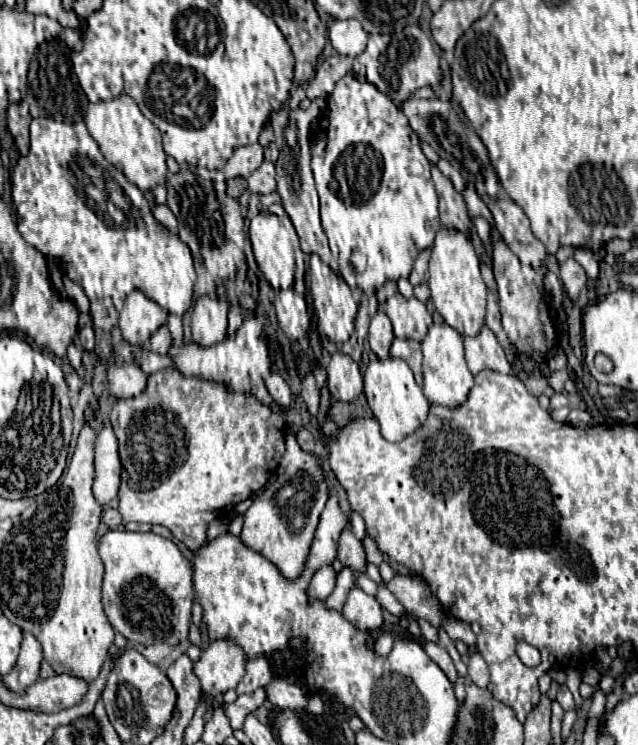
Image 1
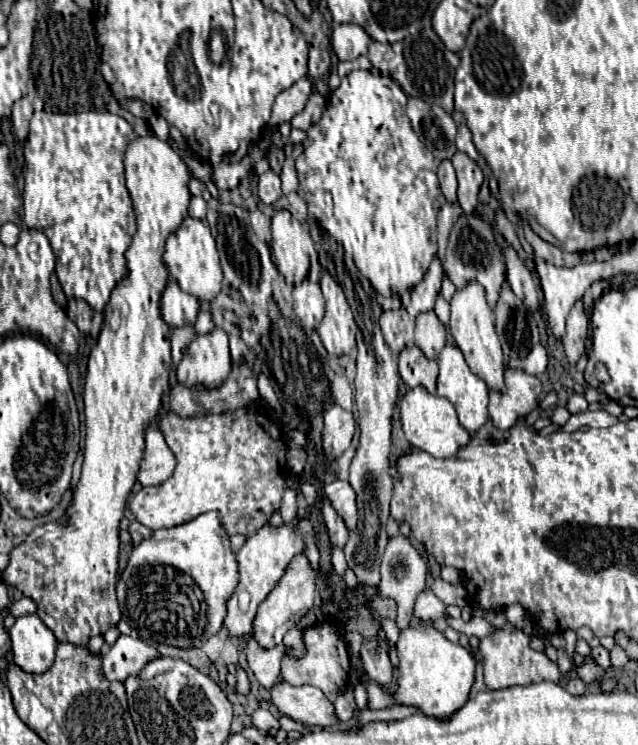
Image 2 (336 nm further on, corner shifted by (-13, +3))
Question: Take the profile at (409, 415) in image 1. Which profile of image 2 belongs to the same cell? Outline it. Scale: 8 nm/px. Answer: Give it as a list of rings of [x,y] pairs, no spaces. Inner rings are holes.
[[[426,388],[408,390],[402,396],[398,408],[400,408],[402,428],[404,428],[408,442],[414,448],[432,454],[434,458],[456,456],[460,452],[460,448],[464,448],[470,442],[470,434],[460,426],[452,402],[446,398],[440,398],[440,396],[432,396]]]

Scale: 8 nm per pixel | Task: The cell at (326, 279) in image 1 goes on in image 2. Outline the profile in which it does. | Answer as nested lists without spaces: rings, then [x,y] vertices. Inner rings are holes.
[[[326,272],[320,278],[320,286],[324,292],[325,315],[322,324],[318,326],[318,334],[332,356],[350,354],[356,348],[356,322],[352,310],[344,298],[340,284]]]

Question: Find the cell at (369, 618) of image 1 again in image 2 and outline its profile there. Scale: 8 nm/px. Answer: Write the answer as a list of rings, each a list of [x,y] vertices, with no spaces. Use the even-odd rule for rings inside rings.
[[[374,640],[374,642],[366,642],[360,654],[362,654],[362,662],[368,678],[380,684],[382,688],[388,688],[392,684],[392,664],[386,650],[380,650],[378,642]]]

